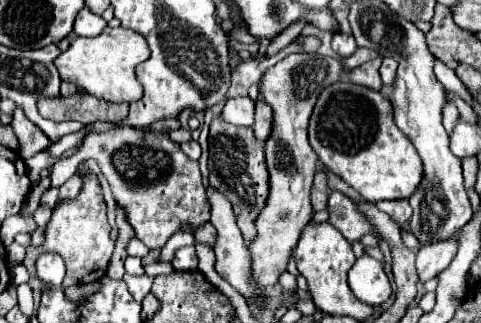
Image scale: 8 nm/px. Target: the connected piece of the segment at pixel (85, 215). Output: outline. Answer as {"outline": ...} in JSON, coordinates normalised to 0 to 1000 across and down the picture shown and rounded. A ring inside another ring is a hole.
{"outline":[[[183,542],[175,554],[170,591],[154,622],[129,628],[112,647],[104,690],[96,697],[96,746],[83,765],[58,765],[58,789],[50,802],[50,820],[62,839],[62,889],[87,895],[87,870],[75,858],[75,802],[87,783],[121,783],[137,808],[137,858],[133,889],[146,882],[170,882],[204,870],[220,851],[220,827],[237,783],[237,746],[229,740],[229,697],[220,678],[220,628],[208,591],[208,567],[195,542]]]}

